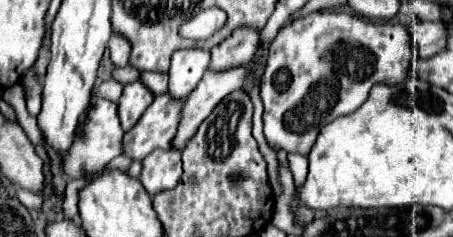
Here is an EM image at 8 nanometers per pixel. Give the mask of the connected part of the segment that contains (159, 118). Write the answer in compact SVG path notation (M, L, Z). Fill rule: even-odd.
M169 94L155 96L141 120L123 136L123 156L143 160L157 148L169 150L183 100L169 100Z

